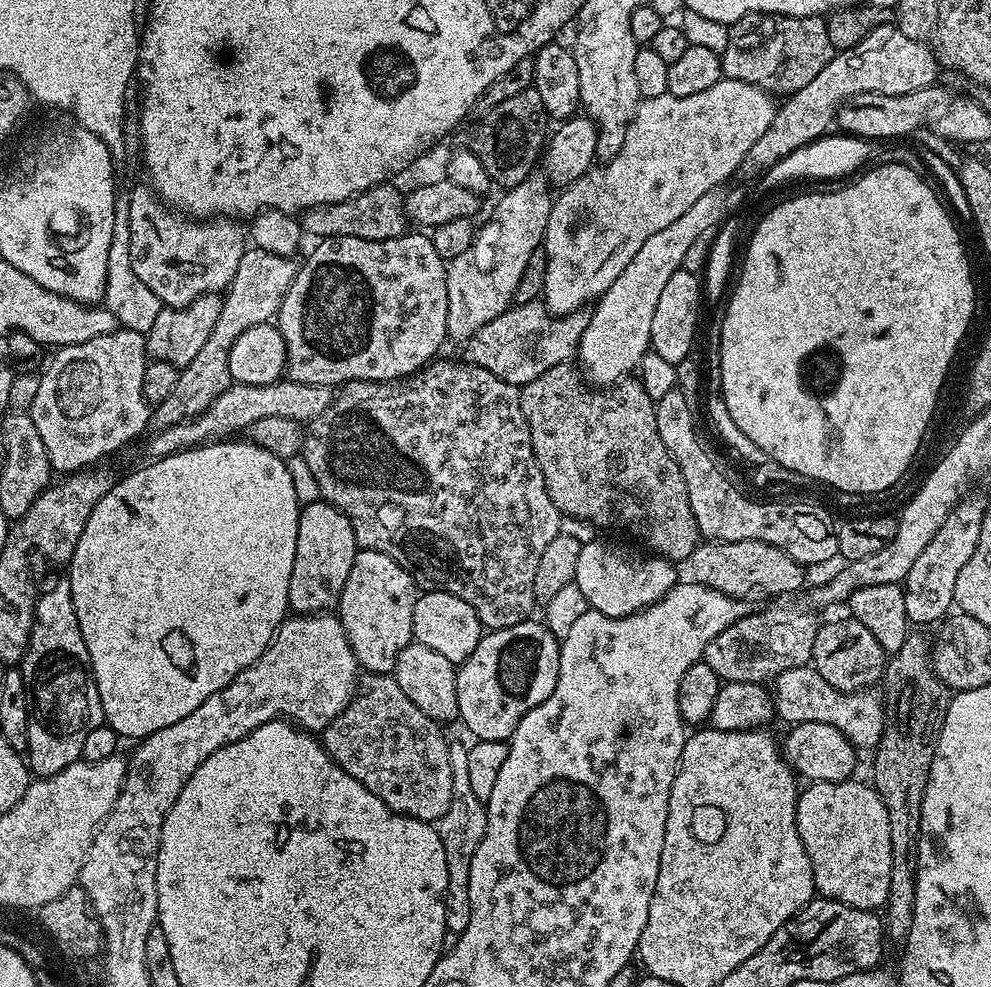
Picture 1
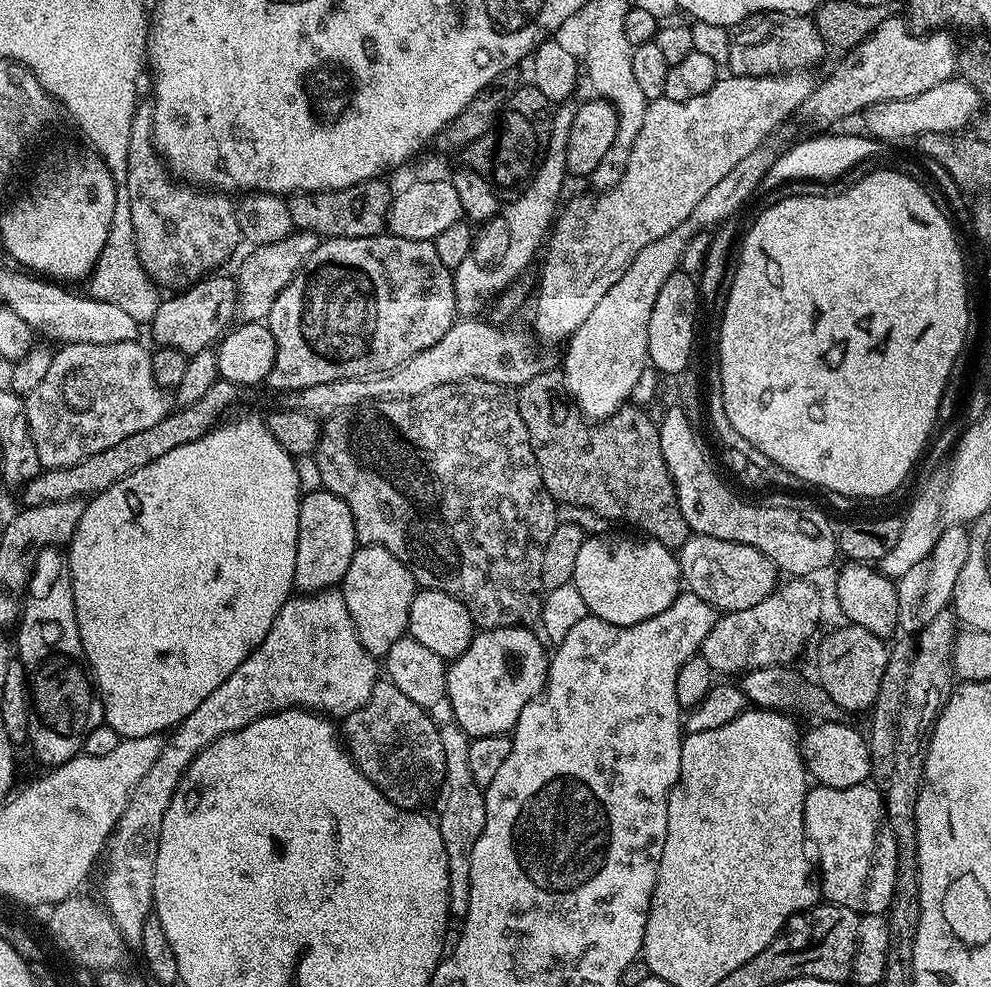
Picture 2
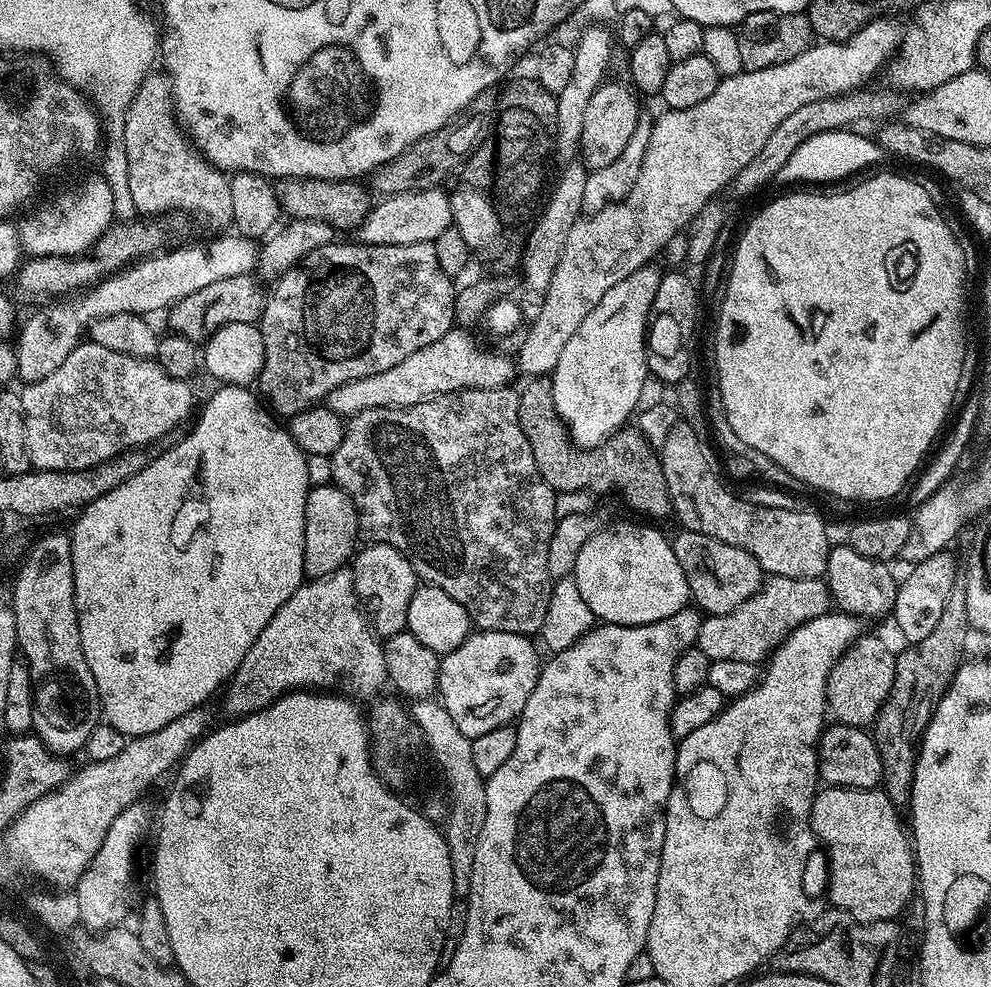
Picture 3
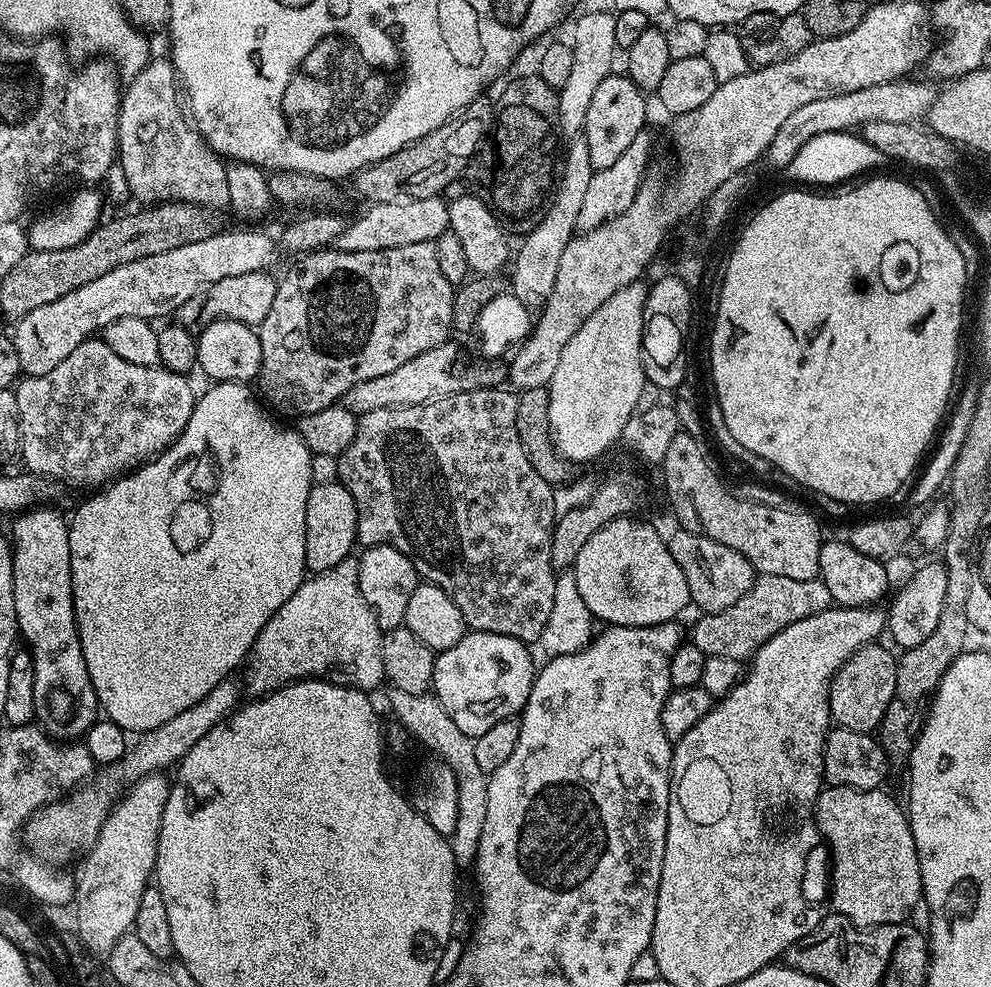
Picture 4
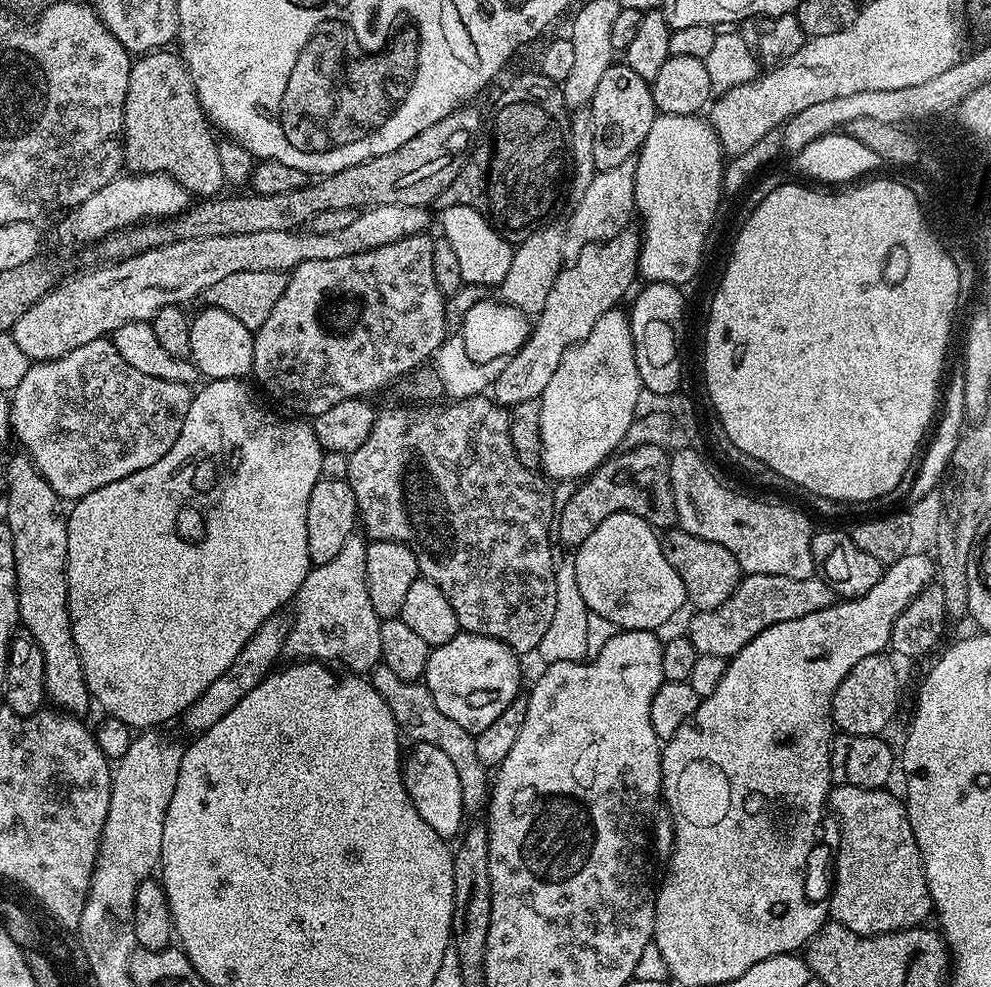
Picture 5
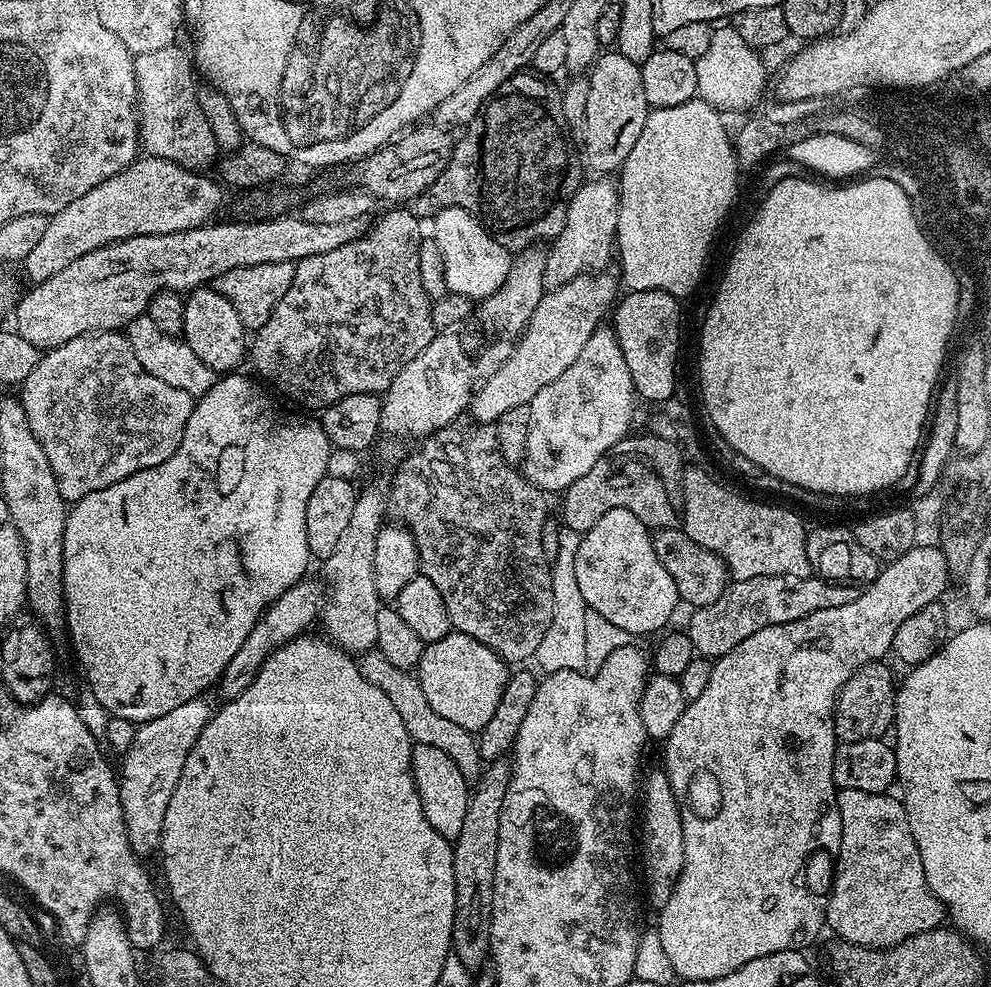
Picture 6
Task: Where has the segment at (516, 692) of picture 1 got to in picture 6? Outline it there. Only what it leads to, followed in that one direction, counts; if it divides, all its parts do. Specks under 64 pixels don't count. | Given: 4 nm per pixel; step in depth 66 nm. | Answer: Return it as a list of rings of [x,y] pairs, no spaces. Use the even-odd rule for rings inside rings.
[[[453,630],[446,638],[438,638],[438,642],[425,644],[414,675],[420,681],[422,694],[426,694],[430,707],[437,714],[476,734],[494,718],[510,668],[497,652],[490,650],[490,646],[482,646],[482,642]]]

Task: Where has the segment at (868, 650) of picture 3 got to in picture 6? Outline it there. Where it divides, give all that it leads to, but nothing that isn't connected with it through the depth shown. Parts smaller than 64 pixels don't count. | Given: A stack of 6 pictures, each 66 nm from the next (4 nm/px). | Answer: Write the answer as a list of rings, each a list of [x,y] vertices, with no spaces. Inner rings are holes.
[[[875,660],[850,674],[850,682],[842,686],[842,690],[836,695],[836,738],[840,742],[862,742],[863,740],[874,740],[883,737],[884,731],[893,727],[896,718],[896,689],[898,687],[897,677],[892,677],[892,672],[887,668],[887,663]]]

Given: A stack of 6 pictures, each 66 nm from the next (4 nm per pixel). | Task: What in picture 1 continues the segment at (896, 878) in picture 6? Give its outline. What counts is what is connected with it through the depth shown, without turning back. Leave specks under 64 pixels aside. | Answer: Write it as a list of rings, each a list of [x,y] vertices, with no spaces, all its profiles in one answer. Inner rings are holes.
[[[856,778],[840,780],[836,784],[825,780],[809,783],[808,789],[805,792],[803,789],[796,797],[796,825],[798,838],[802,838],[802,846],[810,858],[816,892],[846,906],[880,910],[887,905],[890,894],[890,818],[875,787],[865,784],[859,784]]]

